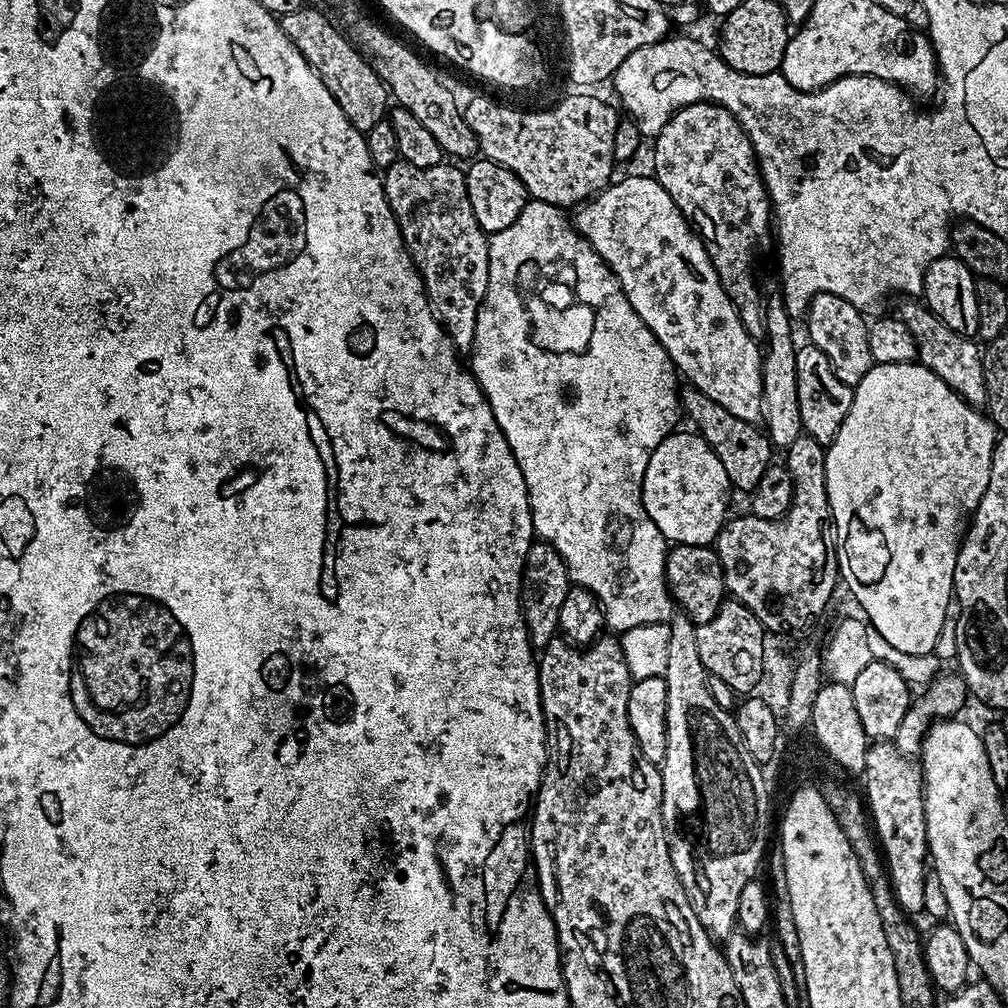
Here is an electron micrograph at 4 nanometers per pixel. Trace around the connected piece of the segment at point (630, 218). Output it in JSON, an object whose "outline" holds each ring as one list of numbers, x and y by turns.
{"outline":[[655,175,628,176,625,180,618,180,609,183,607,188,575,209,576,231,590,242,590,246,594,246,596,253,604,260,604,265,618,278,630,306,634,306,638,318,642,318,654,338,658,338,675,364,677,373,683,379,685,376,691,387,706,394,706,398,730,410,734,418,759,425,764,418,762,348,756,345,759,344,757,337,748,333,742,318,730,302,704,243,682,210,678,210,674,198,670,198,670,194,666,194,664,187,656,181]]}

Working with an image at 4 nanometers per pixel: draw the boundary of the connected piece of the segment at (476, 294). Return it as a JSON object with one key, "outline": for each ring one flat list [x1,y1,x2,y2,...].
{"outline":[[398,159,383,169,382,179,404,245,424,280,432,313,448,333,452,345,457,350,468,350,474,342,478,310,488,285,489,237,478,226,478,218,474,218,465,173,451,163,419,168]]}

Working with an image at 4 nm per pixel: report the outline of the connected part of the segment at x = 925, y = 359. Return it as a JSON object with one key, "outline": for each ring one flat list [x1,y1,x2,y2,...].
{"outline":[[908,298,903,303,898,319,904,323,906,330,910,330,910,334,914,334,919,363,938,374,938,378,942,378,942,382,946,382,946,386,950,386,950,390,957,392,967,404,983,409,987,405,988,395,981,345,973,337,950,330,950,326,946,326,946,322,942,322,942,318,934,315,928,305,919,299]]}

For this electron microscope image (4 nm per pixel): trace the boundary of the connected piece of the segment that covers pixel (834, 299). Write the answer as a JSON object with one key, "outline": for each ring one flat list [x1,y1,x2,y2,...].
{"outline":[[818,294,810,302,808,315,807,339,826,358,830,358,830,366,834,366,834,374,846,382,846,386,855,389,861,378,872,369,874,363,870,354,870,344,868,342,868,324,865,317,846,298,838,298,838,294]]}

